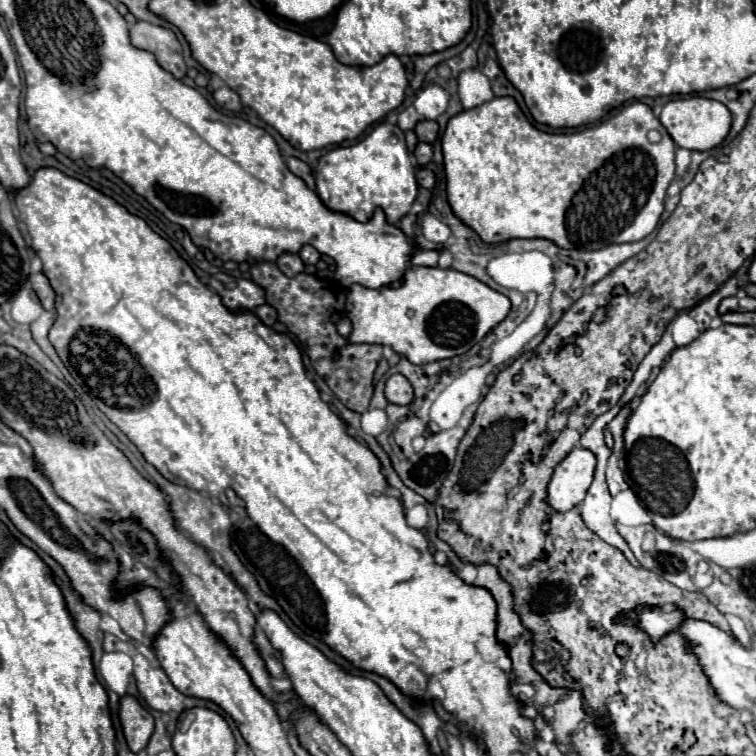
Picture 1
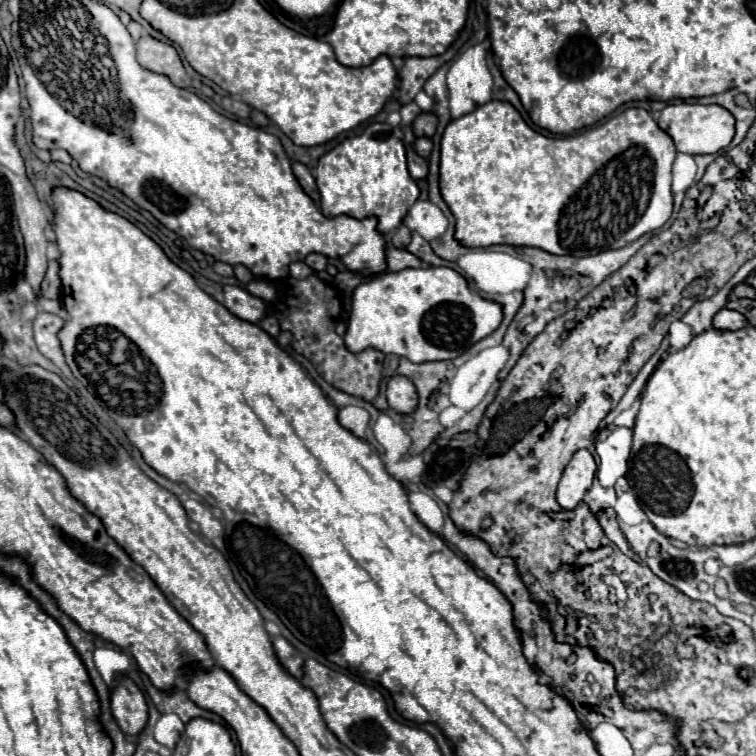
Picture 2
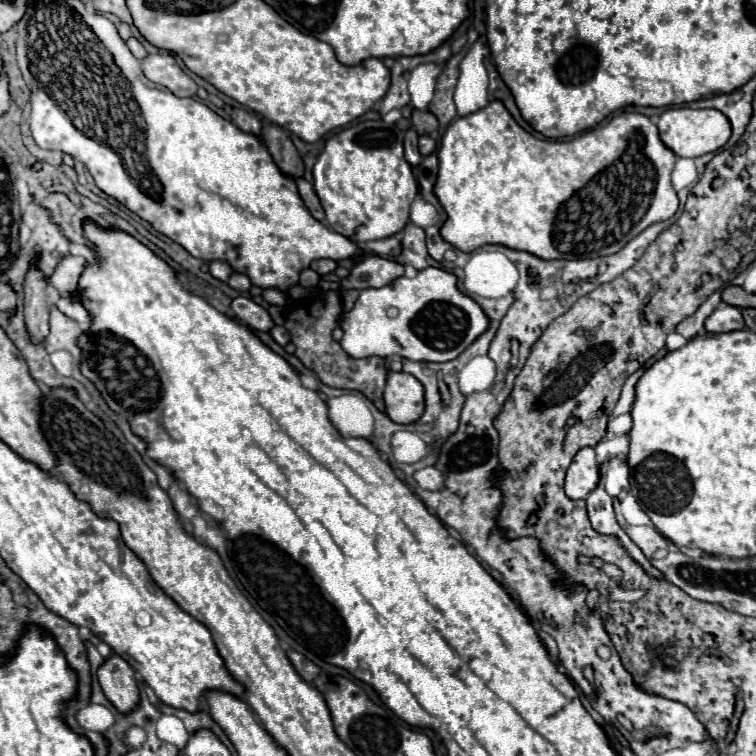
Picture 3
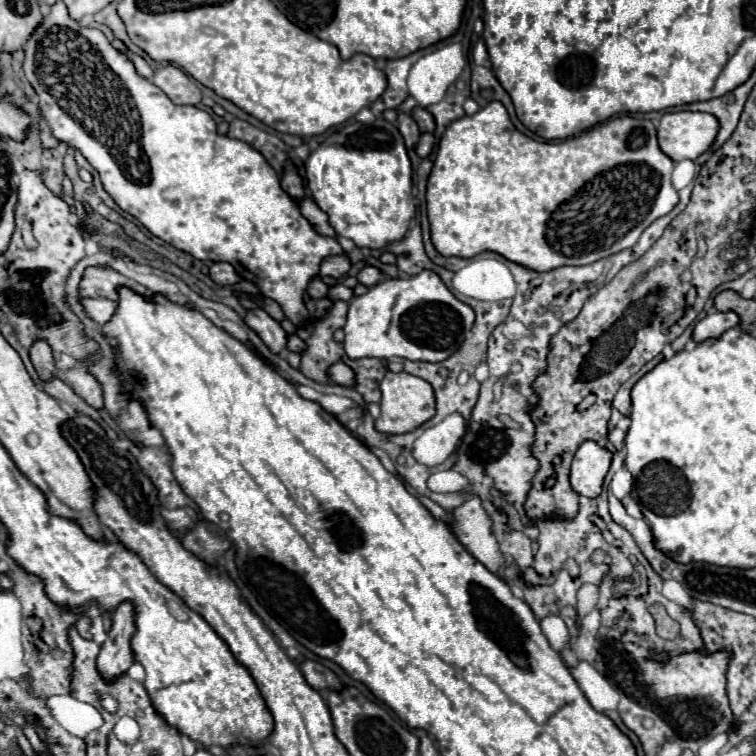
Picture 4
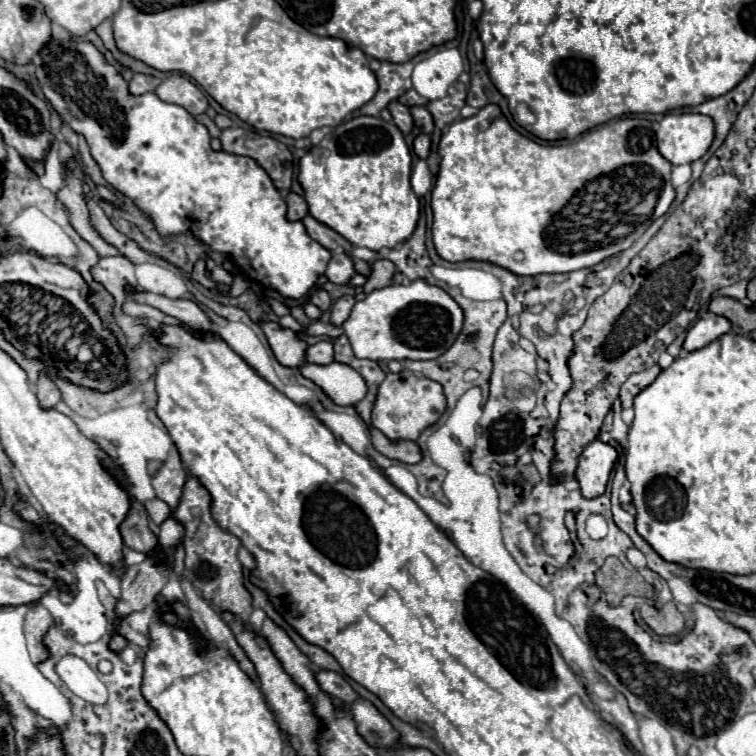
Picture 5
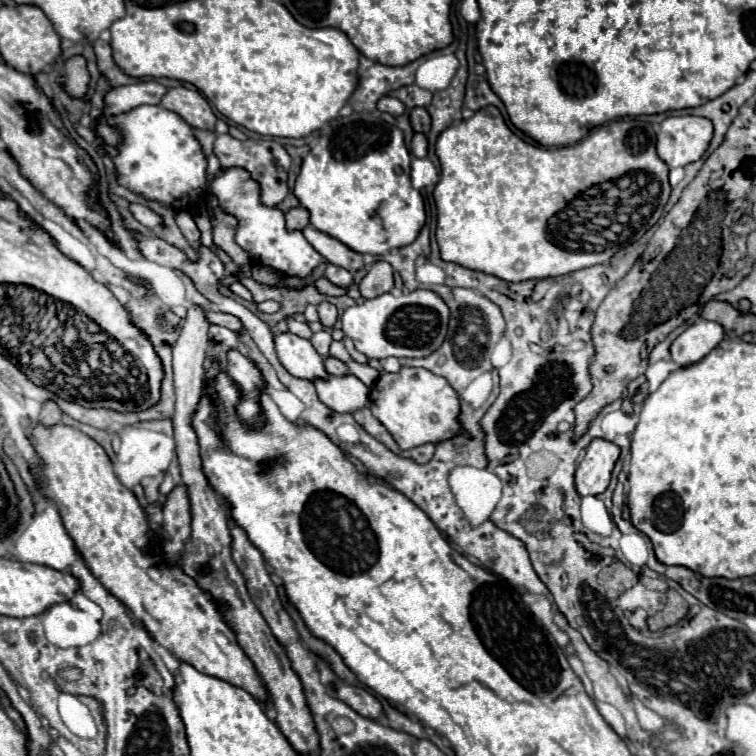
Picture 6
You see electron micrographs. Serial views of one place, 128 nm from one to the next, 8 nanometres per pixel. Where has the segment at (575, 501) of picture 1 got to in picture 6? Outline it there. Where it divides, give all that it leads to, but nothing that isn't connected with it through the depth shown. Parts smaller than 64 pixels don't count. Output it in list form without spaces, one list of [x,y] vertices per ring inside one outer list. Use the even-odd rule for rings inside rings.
[[[596,438],[576,470],[576,490],[580,496],[598,496],[610,484],[610,474],[620,456],[620,448],[608,440]]]

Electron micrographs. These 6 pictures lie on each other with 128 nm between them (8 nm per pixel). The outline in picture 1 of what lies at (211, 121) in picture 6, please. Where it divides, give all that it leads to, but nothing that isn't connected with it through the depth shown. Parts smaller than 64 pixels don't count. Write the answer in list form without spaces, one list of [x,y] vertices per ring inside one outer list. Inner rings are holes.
[[[138,20],[134,26],[130,26],[130,42],[136,48],[152,52],[158,64],[174,78],[184,78],[186,64],[182,58],[182,46],[172,30]]]

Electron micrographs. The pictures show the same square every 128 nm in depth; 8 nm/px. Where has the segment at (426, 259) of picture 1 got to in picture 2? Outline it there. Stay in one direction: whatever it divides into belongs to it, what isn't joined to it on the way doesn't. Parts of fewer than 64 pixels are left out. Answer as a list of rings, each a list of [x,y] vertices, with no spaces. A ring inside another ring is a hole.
[[[394,246],[388,248],[386,260],[388,260],[388,270],[392,270],[392,272],[404,270],[404,268],[422,268],[424,266],[424,262],[418,256],[414,256],[412,252],[408,252],[404,248],[394,248]]]

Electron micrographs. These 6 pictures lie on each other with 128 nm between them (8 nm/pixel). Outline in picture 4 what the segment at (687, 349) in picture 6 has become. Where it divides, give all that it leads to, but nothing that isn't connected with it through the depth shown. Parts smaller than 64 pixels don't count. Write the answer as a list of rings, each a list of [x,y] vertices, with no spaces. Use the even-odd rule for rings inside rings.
[[[712,310],[706,318],[702,318],[694,328],[694,342],[702,342],[708,338],[718,338],[726,330],[734,328],[740,322],[736,312],[718,312]]]

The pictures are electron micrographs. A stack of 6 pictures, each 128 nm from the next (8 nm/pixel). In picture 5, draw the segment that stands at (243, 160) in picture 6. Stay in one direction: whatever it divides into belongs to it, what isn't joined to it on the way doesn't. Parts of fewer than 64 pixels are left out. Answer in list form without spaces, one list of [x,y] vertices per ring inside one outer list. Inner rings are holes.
[[[236,126],[222,130],[220,140],[222,150],[254,158],[270,174],[274,186],[280,192],[290,190],[292,154],[286,144],[282,144],[272,136],[262,136],[254,130],[244,130]]]

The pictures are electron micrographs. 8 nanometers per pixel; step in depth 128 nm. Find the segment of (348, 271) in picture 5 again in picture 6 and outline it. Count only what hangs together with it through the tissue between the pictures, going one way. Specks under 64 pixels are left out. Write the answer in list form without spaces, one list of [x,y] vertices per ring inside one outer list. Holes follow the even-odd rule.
[[[328,264],[326,278],[336,286],[350,286],[352,284],[352,274],[346,268],[340,268],[340,266],[334,266],[334,264]]]

